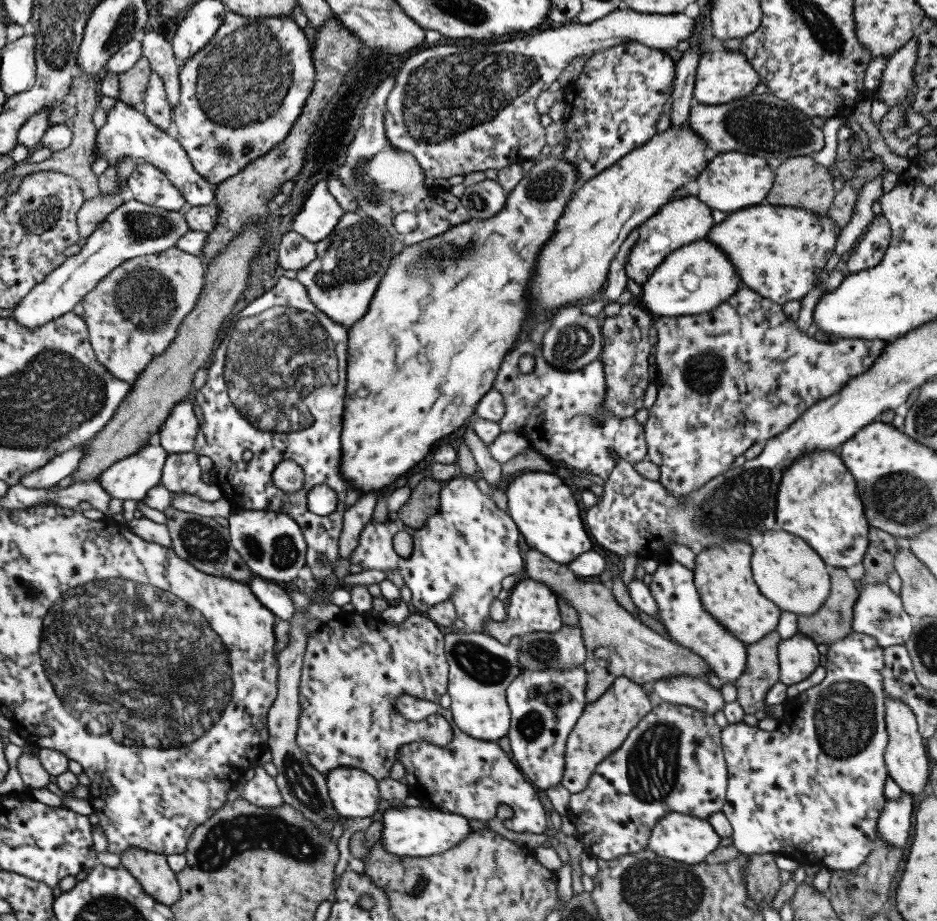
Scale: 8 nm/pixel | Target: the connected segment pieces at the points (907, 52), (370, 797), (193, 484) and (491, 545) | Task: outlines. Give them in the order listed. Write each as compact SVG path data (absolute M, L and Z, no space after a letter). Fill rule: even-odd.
M914 35L886 60L880 83L870 93L870 97L877 97L888 108L902 104L913 84L917 57L918 42Z
M337 767L325 774L326 791L335 814L347 820L369 818L377 812L377 781L364 770Z
M193 451L168 454L161 469L160 485L170 493L191 494L208 502L221 499L220 488L214 482L208 485L201 482L197 457Z
M463 475L442 483L439 489L439 508L432 521L419 529L414 529L403 524L399 519L387 519L377 522L371 518L360 532L359 542L349 555L350 564L357 564L363 571L379 570L389 572L397 570L403 579L404 585L411 592L408 602L412 612L424 614L428 608L449 600L454 606L456 618L464 624L464 631L481 633L484 622L489 618L489 604L496 598L501 589L501 580L509 574L518 576L523 570L523 548L519 547L520 532L509 518L486 494L481 494L477 489L476 478ZM399 531L408 532L412 537L412 551L407 557L399 556L392 549L392 536Z

